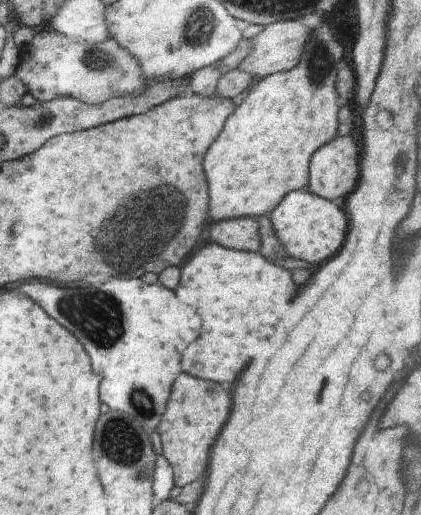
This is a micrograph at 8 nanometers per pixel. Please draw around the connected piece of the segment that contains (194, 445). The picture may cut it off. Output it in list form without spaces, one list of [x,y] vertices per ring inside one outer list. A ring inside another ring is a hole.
[[[188,374],[176,380],[176,388],[172,388],[172,404],[168,404],[168,412],[163,412],[164,424],[157,427],[162,440],[162,455],[172,467],[176,486],[183,487],[206,476],[208,452],[226,424],[228,414],[230,396],[220,384],[192,378]]]

